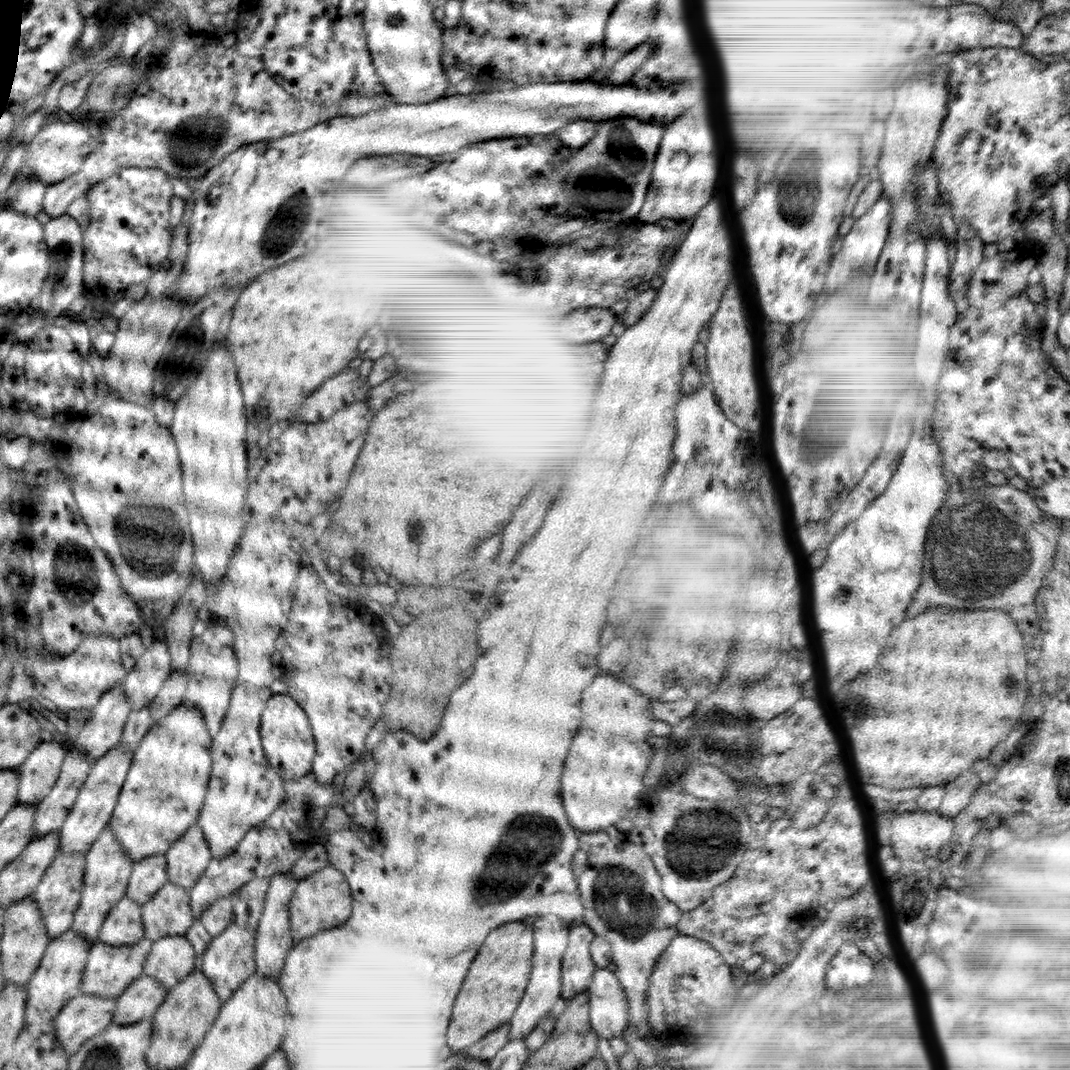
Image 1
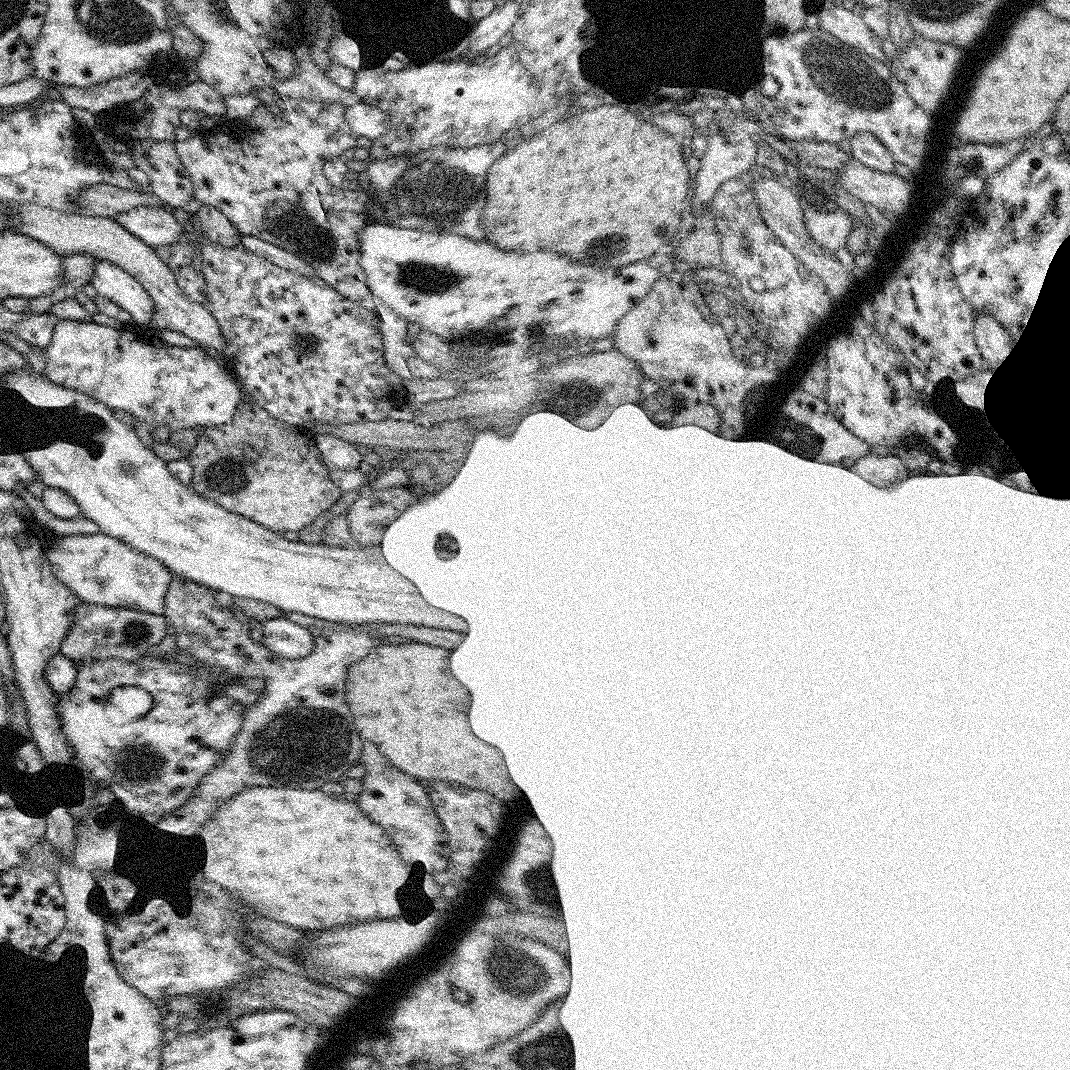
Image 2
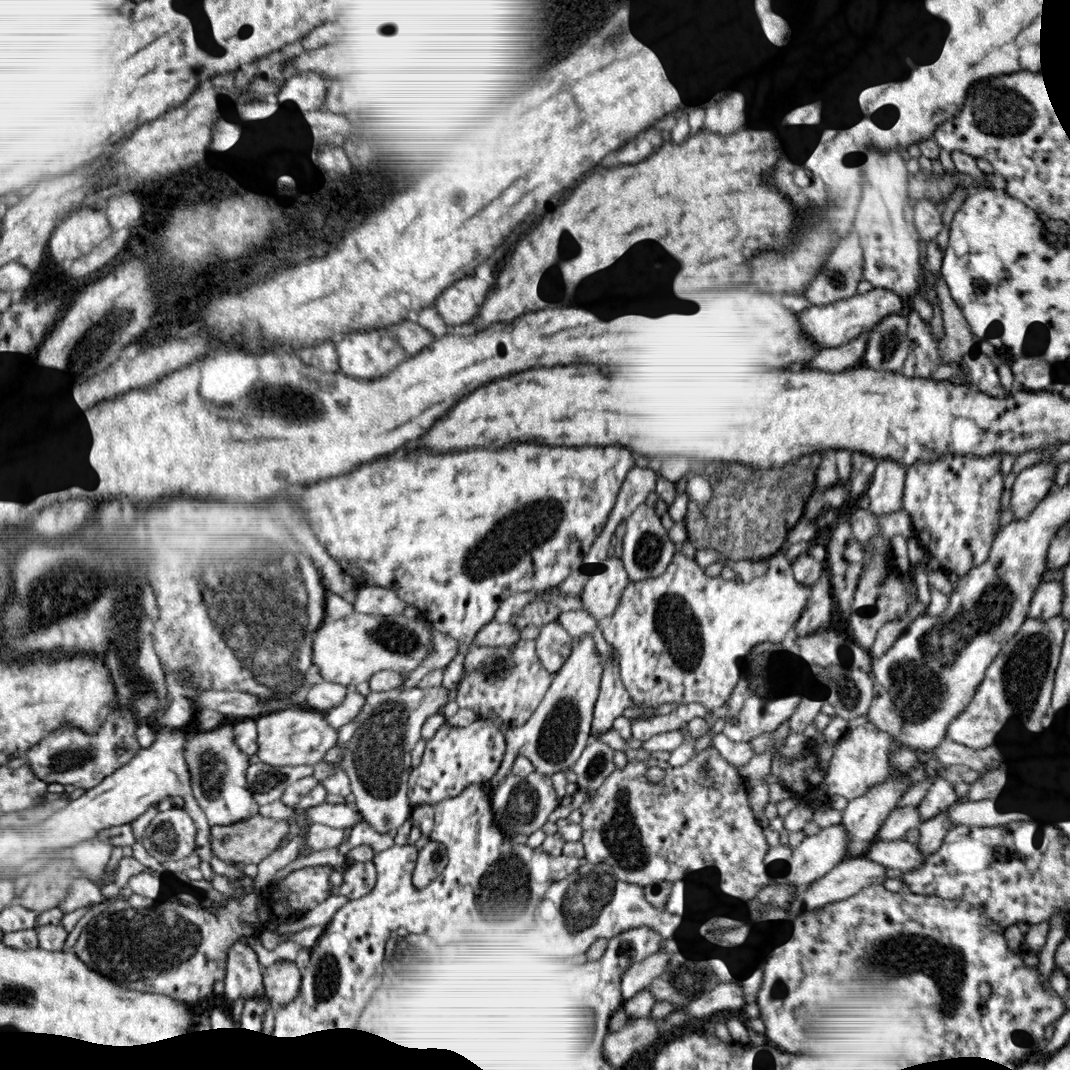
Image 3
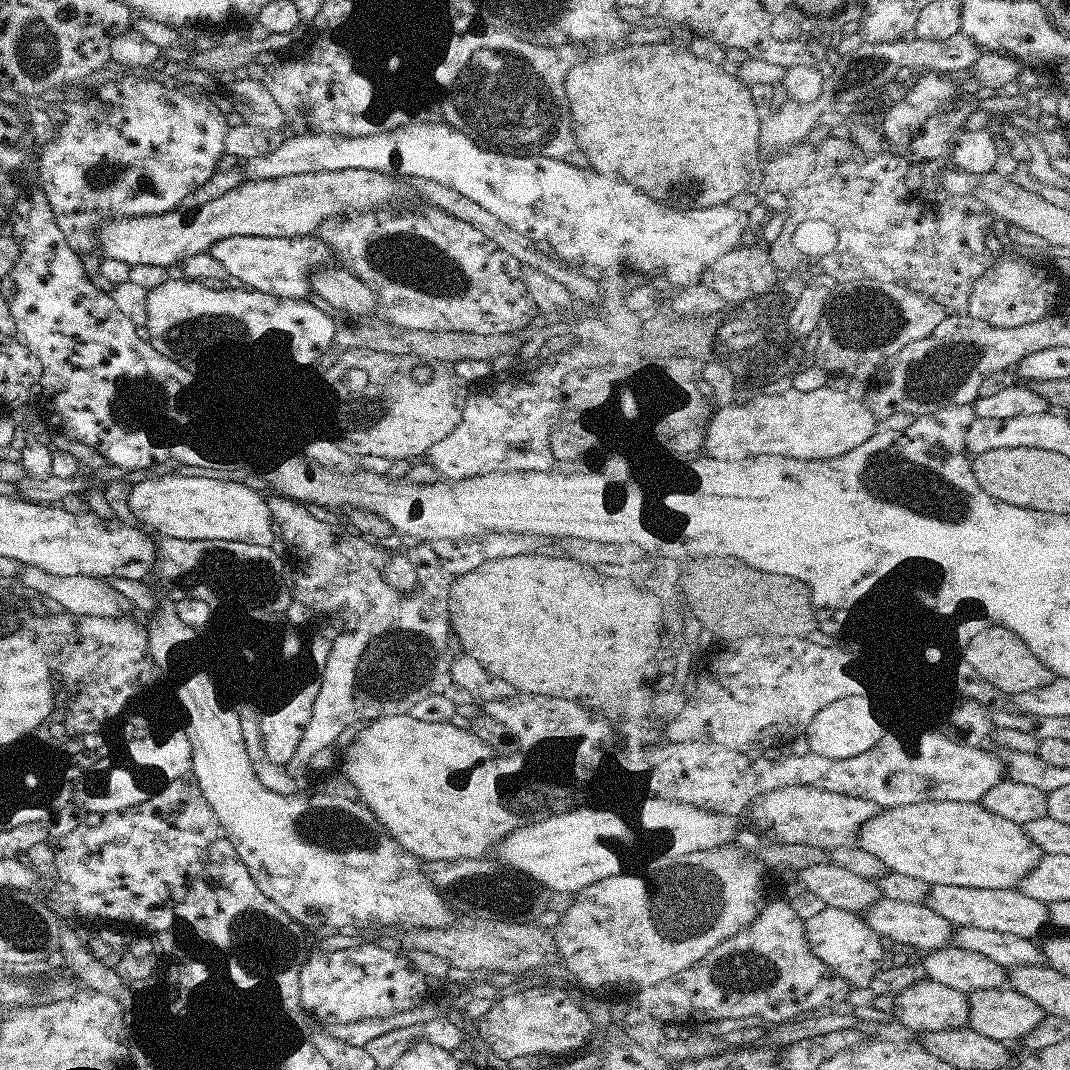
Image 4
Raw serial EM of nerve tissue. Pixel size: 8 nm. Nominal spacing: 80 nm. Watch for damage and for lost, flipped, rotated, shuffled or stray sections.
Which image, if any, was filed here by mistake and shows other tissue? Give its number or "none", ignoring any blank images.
3

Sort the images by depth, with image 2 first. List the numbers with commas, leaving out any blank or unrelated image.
2, 1, 4

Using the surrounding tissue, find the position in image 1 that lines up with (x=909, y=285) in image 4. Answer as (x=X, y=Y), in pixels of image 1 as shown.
(x=724, y=890)

